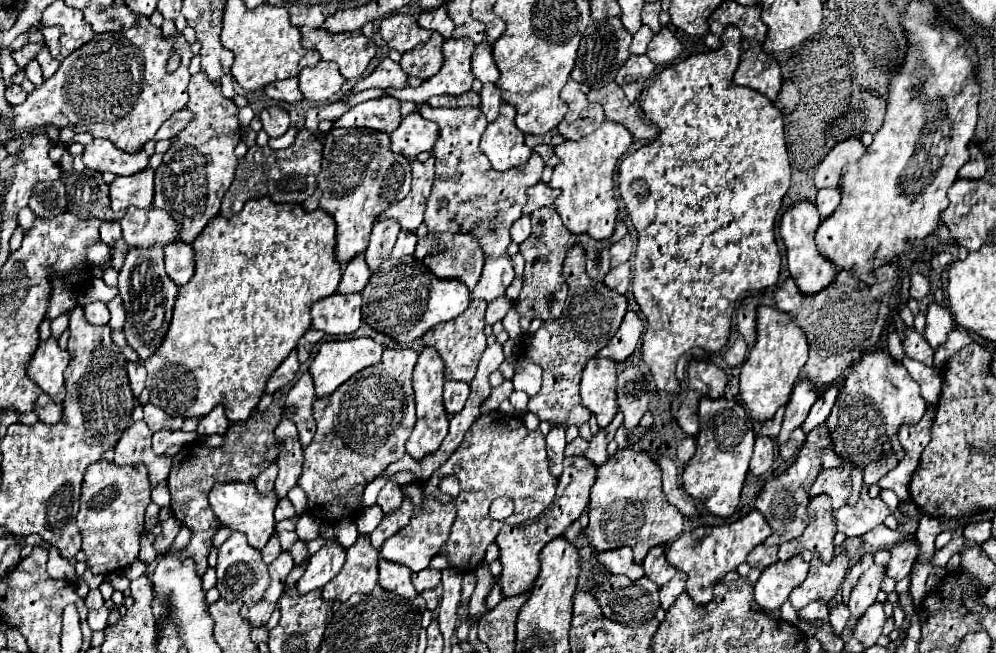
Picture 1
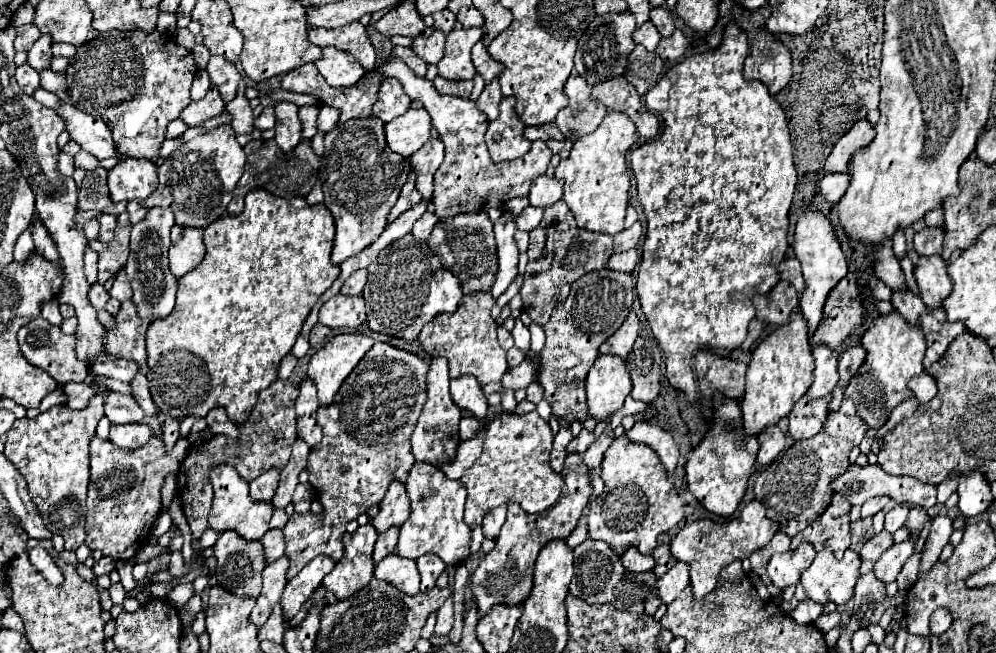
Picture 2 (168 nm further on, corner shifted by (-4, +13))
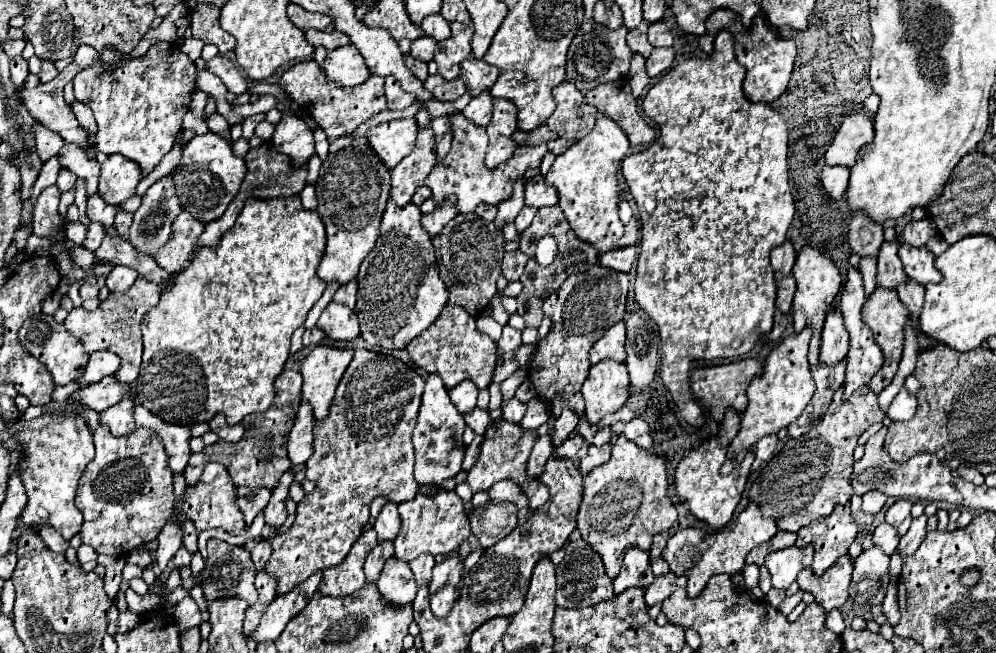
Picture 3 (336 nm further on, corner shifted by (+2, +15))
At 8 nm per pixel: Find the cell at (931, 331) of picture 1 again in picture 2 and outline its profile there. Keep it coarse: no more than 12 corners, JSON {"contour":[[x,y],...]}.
{"contour":[[941,256],[919,258],[915,278],[931,310],[953,290]]}

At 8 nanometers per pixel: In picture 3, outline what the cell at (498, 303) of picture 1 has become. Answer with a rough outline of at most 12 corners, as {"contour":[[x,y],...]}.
{"contour":[[505,252],[503,276],[519,280],[529,256]]}

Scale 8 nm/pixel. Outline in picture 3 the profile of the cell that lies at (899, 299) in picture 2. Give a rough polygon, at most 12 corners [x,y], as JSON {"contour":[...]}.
{"contour":[[901,242],[879,252],[877,286],[897,288],[907,280],[897,256]]}

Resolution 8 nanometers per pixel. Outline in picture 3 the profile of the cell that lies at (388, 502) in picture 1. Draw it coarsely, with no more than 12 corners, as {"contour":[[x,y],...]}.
{"contour":[[395,502],[383,506],[373,528],[379,540],[395,540],[401,528]]}

